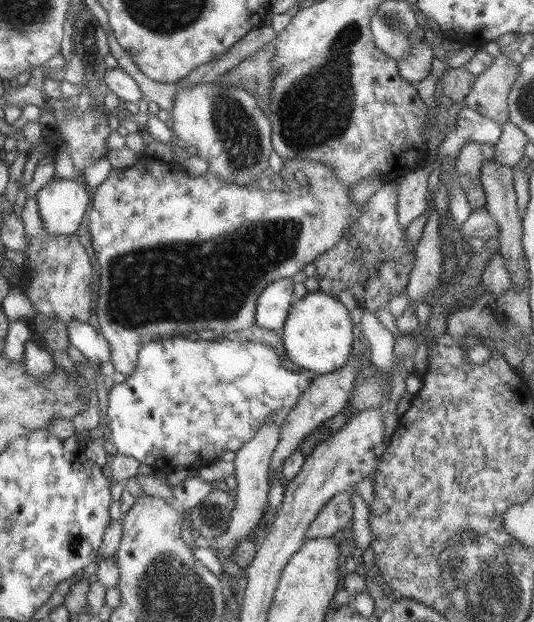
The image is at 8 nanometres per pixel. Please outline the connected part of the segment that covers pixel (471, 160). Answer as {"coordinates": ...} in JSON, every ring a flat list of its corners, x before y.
{"coordinates":[[469,140,461,147,456,157,454,170,461,192,467,196,467,202,473,211,483,209,487,204,485,189,481,185,481,167,487,162,494,162,494,146]]}

